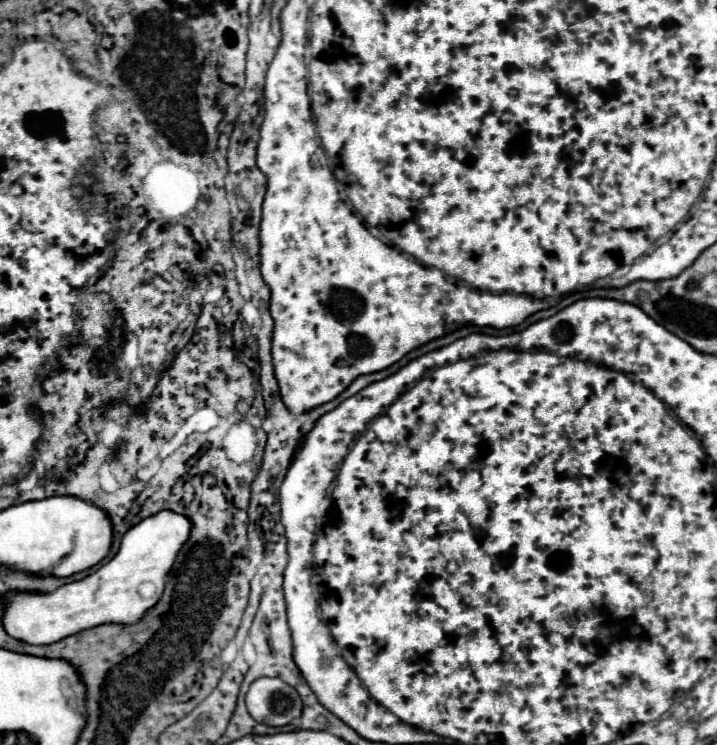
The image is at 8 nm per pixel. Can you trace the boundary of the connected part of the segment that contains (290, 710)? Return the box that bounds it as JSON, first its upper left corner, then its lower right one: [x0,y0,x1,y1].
[247,677,301,727]

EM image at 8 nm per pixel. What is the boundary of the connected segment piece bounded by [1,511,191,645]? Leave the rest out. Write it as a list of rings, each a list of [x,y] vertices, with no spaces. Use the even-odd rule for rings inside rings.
[[[161,511],[143,519],[123,537],[117,555],[95,573],[65,583],[41,595],[5,595],[5,633],[29,645],[47,645],[103,623],[137,623],[151,609],[165,587],[167,573],[189,537],[191,523],[173,511]]]

